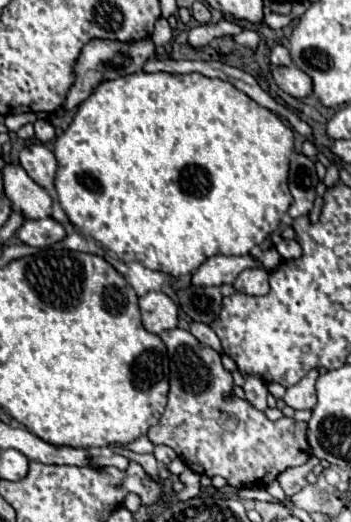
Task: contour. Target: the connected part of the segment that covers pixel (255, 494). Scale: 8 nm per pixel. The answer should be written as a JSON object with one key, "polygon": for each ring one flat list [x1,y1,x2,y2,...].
{"polygon":[[261,487,239,489,237,494,239,497,245,498,246,500,259,500,271,503,281,502,281,500,272,497,264,487,263,489,261,489]]}

